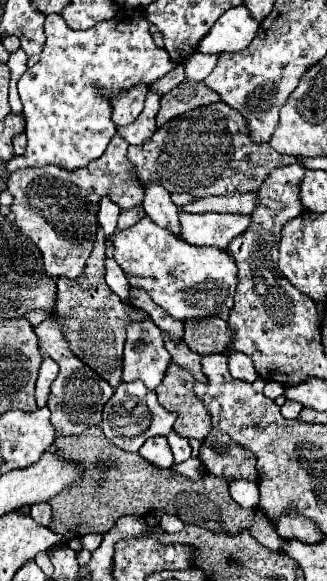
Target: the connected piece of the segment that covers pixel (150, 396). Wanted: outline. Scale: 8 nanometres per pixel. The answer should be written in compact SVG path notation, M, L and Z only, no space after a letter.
M140 380L136 382L122 382L114 396L106 402L104 414L102 414L102 422L100 428L104 430L106 438L116 444L118 448L126 450L126 452L138 452L140 446L152 438L152 436L168 436L168 432L172 430L172 424L176 420L174 412L164 410L158 400L156 400L156 392L148 390Z

